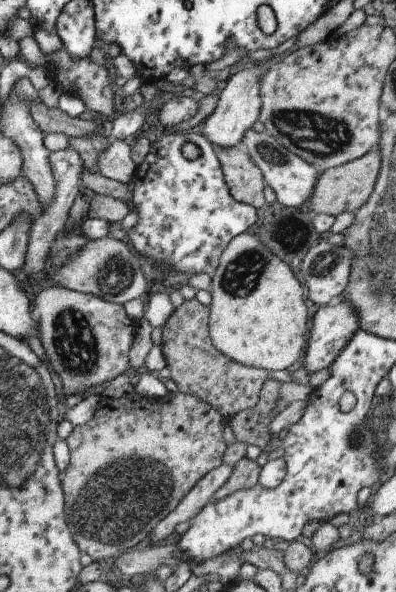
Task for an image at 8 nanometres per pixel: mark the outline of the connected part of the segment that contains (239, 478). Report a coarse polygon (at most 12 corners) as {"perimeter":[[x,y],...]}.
{"perimeter":[[245,457],[233,465],[231,474],[212,502],[241,489],[259,485],[261,467]]}

